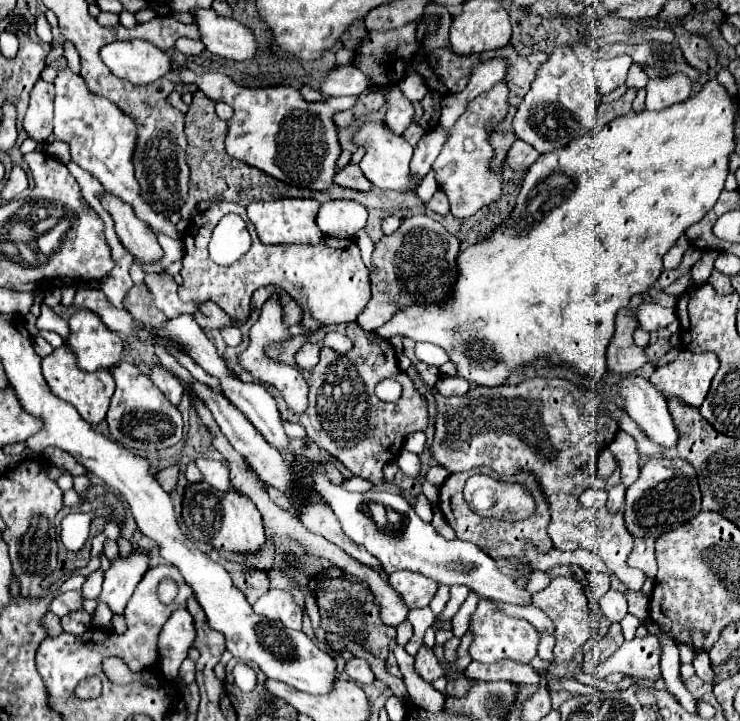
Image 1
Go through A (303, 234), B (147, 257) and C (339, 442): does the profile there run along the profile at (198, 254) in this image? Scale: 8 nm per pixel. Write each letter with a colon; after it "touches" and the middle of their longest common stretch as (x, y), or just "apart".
A: touches (275, 244)
B: apart
C: touches (334, 324)

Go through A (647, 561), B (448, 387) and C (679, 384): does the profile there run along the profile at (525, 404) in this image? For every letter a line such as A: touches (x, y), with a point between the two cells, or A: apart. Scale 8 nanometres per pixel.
A: touches (630, 565)
B: touches (463, 394)
C: apart

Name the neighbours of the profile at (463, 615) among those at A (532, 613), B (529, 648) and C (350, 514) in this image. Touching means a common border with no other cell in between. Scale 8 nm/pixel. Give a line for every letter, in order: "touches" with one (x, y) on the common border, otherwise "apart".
A: apart
B: touches (472, 613)
C: touches (475, 591)

